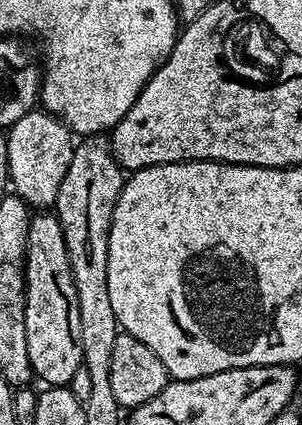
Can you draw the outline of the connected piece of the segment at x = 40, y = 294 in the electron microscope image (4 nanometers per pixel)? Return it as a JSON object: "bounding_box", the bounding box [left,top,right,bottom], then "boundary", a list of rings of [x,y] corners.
{"bounding_box":[24,213,84,387],"boundary":[[[36,213],[28,220],[24,280],[26,281],[26,353],[30,353],[33,376],[37,380],[41,379],[48,387],[67,387],[70,381],[74,381],[74,373],[78,373],[78,369],[84,365],[84,354],[82,353],[82,328],[78,325],[78,293],[74,289],[74,277],[70,273],[70,257],[66,253],[66,241],[62,237],[62,225],[57,221],[55,214]]]}

